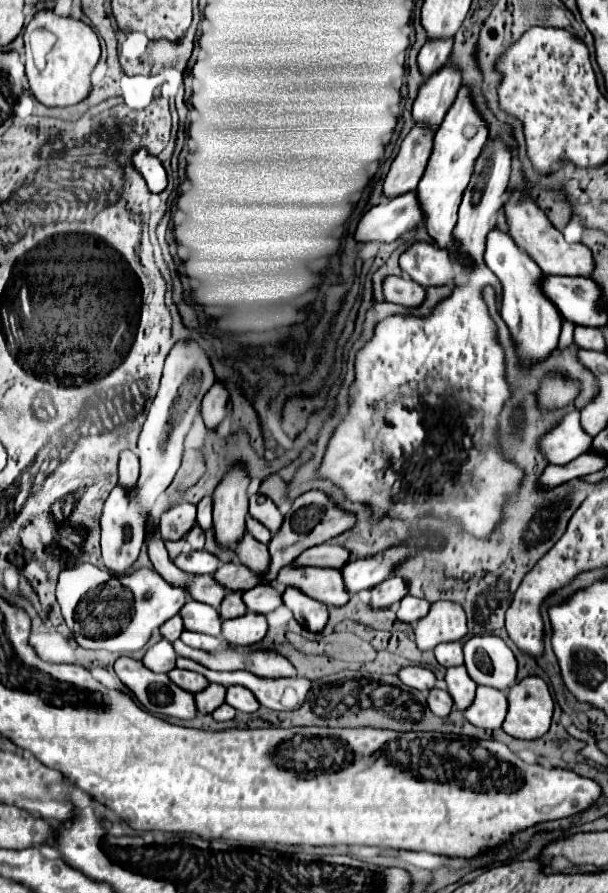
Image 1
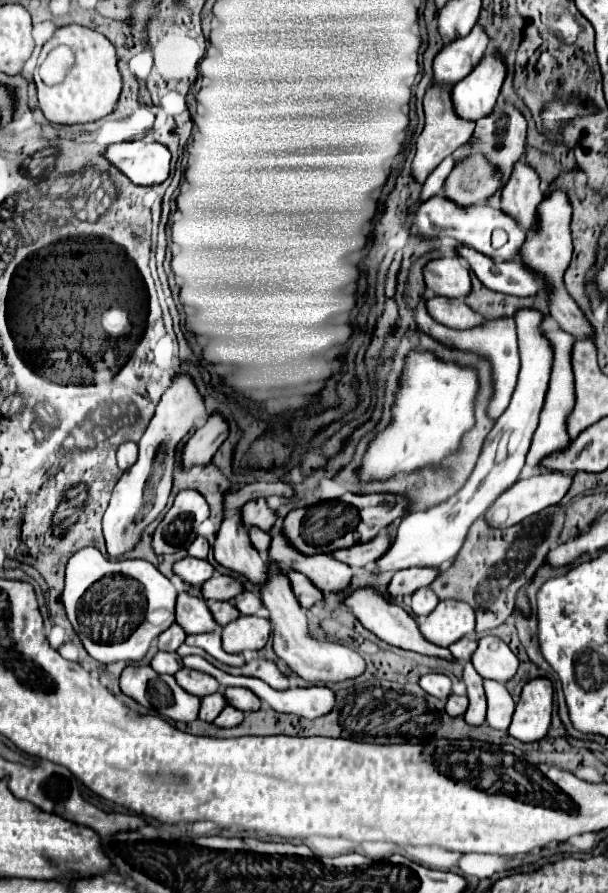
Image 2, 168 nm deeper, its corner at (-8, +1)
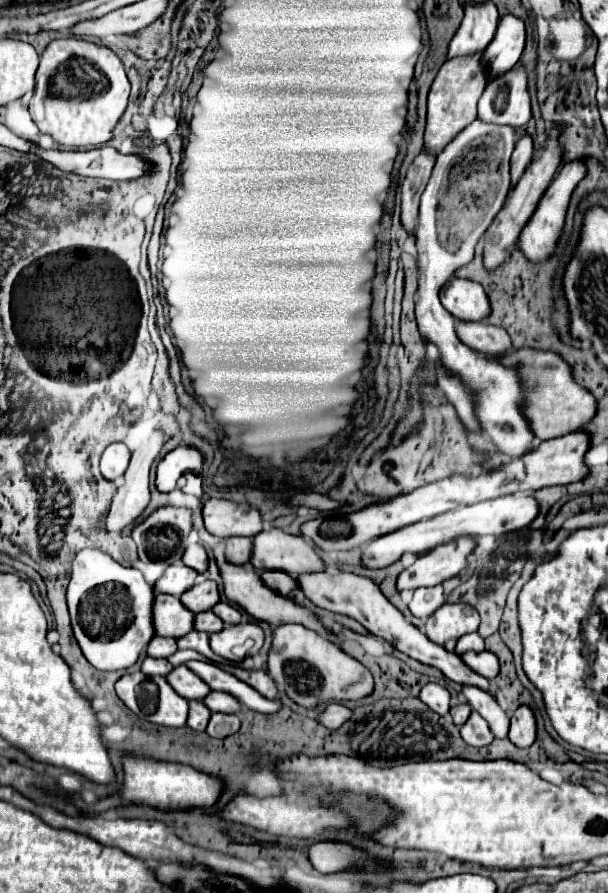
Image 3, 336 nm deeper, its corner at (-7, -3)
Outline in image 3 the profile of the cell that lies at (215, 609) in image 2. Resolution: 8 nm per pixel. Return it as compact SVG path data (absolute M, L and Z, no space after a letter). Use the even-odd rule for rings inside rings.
M203 611L203 613L195 615L195 629L211 635L211 633L217 633L223 629L223 621L213 611Z

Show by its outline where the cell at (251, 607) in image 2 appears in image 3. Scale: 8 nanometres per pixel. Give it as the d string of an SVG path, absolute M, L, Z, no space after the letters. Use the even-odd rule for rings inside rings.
M219 601L213 607L213 613L217 613L223 619L223 623L227 623L227 625L235 625L241 621L241 611L229 601Z

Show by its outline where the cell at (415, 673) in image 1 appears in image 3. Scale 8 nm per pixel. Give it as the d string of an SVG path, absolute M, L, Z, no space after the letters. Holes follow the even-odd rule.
M427 683L423 689L421 689L421 693L419 693L419 699L425 703L425 705L429 705L435 713L439 713L439 715L445 715L447 711L449 711L449 691L443 687L443 685L439 685L439 683Z

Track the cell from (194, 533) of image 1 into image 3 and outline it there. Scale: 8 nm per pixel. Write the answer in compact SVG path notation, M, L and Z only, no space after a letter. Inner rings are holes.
M199 543L189 545L189 547L185 549L185 553L183 553L183 563L185 563L187 567L193 567L195 571L203 573L203 571L207 569L207 553L205 553L205 549L203 549Z

